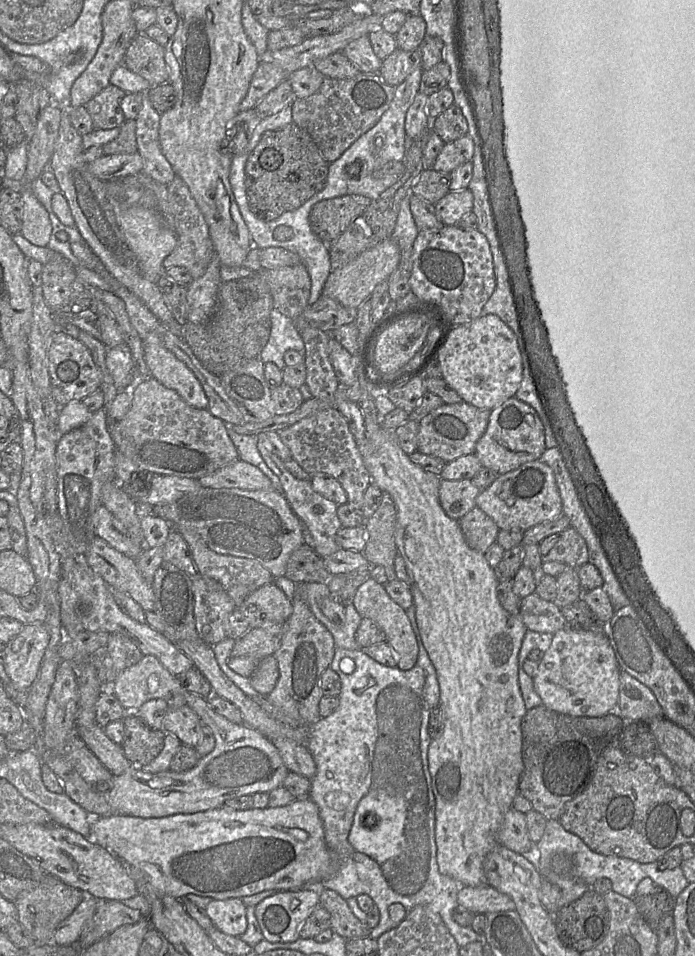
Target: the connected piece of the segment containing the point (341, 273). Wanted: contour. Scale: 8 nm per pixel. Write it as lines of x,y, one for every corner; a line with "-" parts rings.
387,239
364,251
342,267
334,268
328,276
322,296
331,298
345,307
358,308
375,287
390,277
401,260
401,251
393,239

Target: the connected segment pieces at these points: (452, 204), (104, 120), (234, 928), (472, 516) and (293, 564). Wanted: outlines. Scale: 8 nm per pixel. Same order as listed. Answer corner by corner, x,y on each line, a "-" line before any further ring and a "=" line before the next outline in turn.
469,188
450,190
435,203
438,218
443,225
458,225
459,220
472,211
474,196
=
109,84
85,104
95,129
120,127
125,121
121,101
126,95
122,89
=
240,898
214,899
206,908
216,928
230,935
241,937
247,930
247,906
=
477,506
462,516
458,522
470,548
485,553
496,542
498,526
=
304,543
290,555
284,577
298,583
325,583
331,574
325,568
320,557
310,544

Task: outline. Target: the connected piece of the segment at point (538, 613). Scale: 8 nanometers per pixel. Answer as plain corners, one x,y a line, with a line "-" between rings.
535,592
521,598
519,612
527,630
552,633
568,625
560,608
553,601
540,598

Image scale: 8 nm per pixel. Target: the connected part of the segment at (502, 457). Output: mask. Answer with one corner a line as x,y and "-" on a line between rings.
514,396
490,410
485,432
477,441
474,454
479,459
482,467
489,468
496,474
501,475
526,462
538,460
545,448
544,428
537,412
530,405

